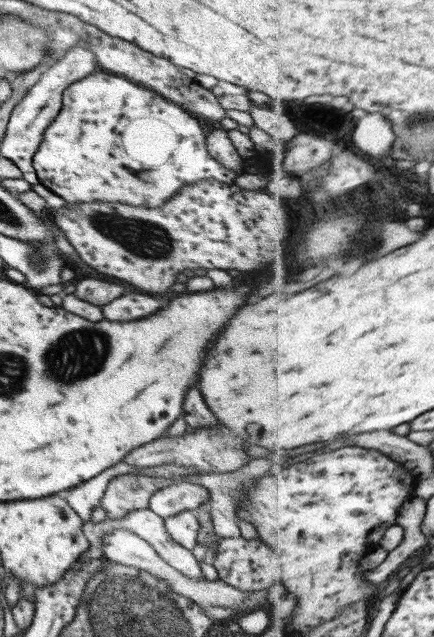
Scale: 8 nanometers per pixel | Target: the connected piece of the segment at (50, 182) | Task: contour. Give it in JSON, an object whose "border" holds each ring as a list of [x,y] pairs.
{"border":[[[102,69],[94,70],[63,90],[60,110],[38,144],[32,157],[38,183],[67,204],[99,201],[133,207],[160,207],[184,185],[204,179],[232,183],[236,177],[233,170],[209,155],[195,116],[154,91]]]}

